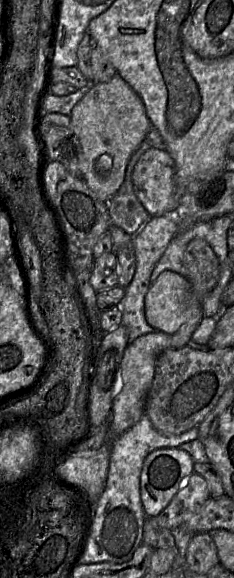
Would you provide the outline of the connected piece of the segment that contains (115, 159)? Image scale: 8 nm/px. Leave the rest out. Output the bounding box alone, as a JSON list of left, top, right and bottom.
[70,74,152,202]

